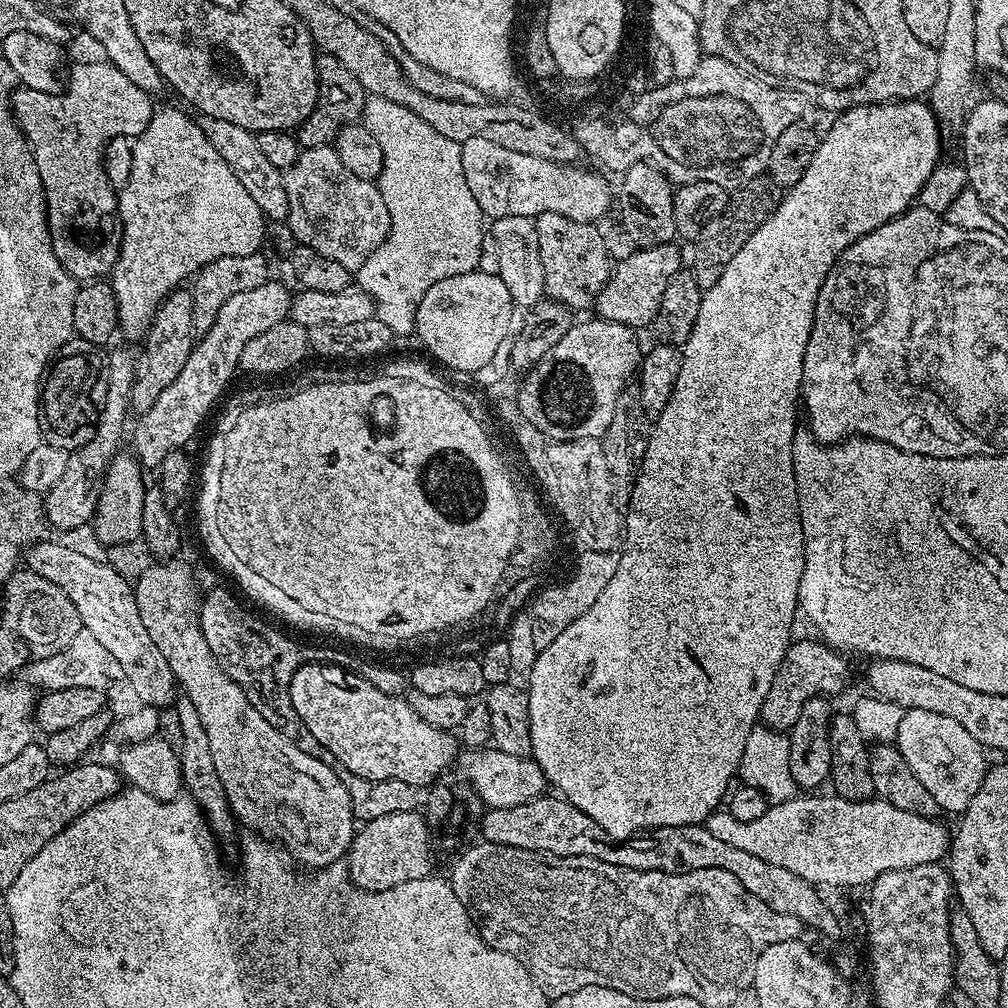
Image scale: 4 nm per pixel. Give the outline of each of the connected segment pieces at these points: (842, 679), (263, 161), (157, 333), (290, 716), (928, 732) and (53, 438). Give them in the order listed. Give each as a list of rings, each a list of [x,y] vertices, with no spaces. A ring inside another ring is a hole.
[[[799,640],[789,644],[782,666],[774,678],[774,686],[770,686],[770,694],[766,694],[766,702],[760,711],[760,720],[765,725],[775,726],[780,730],[791,729],[802,706],[808,700],[823,696],[833,698],[832,696],[838,695],[848,684],[847,662],[831,652],[834,650],[827,643],[818,644],[814,640]]]
[[[209,119],[207,123],[203,125],[203,129],[208,140],[214,146],[214,150],[218,150],[218,154],[222,154],[226,166],[230,166],[230,170],[234,170],[234,178],[238,178],[238,182],[242,182],[242,186],[246,186],[246,194],[250,194],[250,198],[254,198],[254,202],[258,202],[258,210],[261,214],[269,221],[287,221],[290,204],[287,202],[286,186],[283,185],[284,172],[262,155],[256,133],[242,130],[242,126],[234,126],[234,122],[225,120]]]
[[[181,286],[169,292],[163,304],[156,311],[156,317],[152,320],[152,326],[142,342],[144,353],[138,356],[135,365],[135,381],[132,386],[130,404],[137,413],[149,412],[158,402],[158,394],[178,378],[182,366],[186,366],[186,358],[190,358],[192,345],[197,331],[194,324],[194,302],[191,291]]]
[[[212,588],[205,594],[204,605],[198,608],[198,623],[213,656],[224,668],[224,673],[238,682],[258,714],[262,714],[270,726],[293,738],[299,737],[302,728],[290,700],[290,682],[301,664],[313,659],[311,650],[300,649],[298,641],[291,640],[274,625],[247,612],[224,588]]]
[[[910,708],[898,725],[894,743],[902,758],[906,758],[910,770],[914,770],[914,778],[926,786],[940,809],[945,813],[963,814],[966,806],[970,806],[970,798],[978,794],[978,786],[982,786],[986,771],[986,749],[978,743],[974,734],[969,734],[960,723],[954,722],[954,718],[948,718],[946,714]]]
[[[79,338],[67,340],[56,353],[40,390],[40,435],[43,443],[72,452],[94,438],[100,405],[108,389],[106,352],[99,344]]]

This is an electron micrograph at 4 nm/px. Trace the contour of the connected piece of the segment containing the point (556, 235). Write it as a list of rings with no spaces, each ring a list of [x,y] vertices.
[[[547,212],[535,217],[536,233],[538,234],[538,250],[542,254],[542,270],[546,274],[544,283],[547,295],[557,304],[565,304],[567,308],[579,310],[579,308],[593,307],[597,294],[606,286],[606,282],[612,276],[614,259],[608,253],[608,244],[604,241],[602,233],[596,229],[595,223],[587,224],[578,222],[574,218],[566,218],[566,214]]]

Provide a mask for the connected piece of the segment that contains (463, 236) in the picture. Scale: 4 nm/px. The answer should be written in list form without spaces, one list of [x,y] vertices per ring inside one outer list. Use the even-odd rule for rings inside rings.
[[[377,96],[365,99],[362,123],[370,130],[370,134],[374,134],[374,138],[378,138],[378,146],[382,146],[384,161],[378,185],[389,210],[390,228],[388,237],[359,268],[358,288],[359,291],[370,294],[376,304],[375,319],[386,322],[393,337],[411,337],[416,331],[418,306],[422,298],[426,298],[426,290],[430,290],[434,282],[442,282],[442,278],[479,269],[486,217],[480,211],[474,194],[470,194],[470,186],[462,170],[460,144],[457,141],[434,130],[434,126],[427,124],[418,114],[406,110],[406,106],[398,106],[398,102],[390,102]]]

